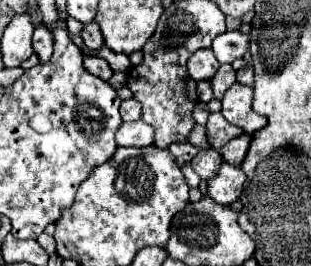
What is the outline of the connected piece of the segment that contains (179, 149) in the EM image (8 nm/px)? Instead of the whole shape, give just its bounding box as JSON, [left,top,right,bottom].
[169,143,197,167]

